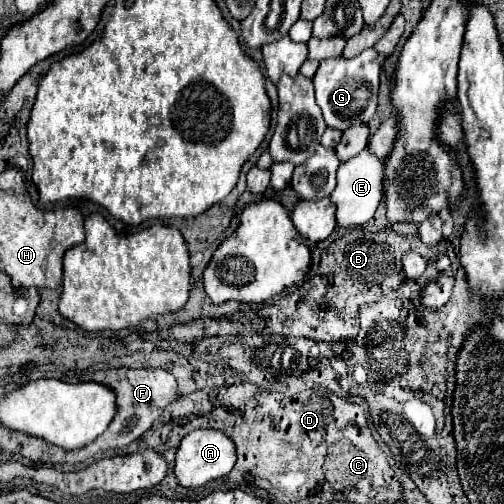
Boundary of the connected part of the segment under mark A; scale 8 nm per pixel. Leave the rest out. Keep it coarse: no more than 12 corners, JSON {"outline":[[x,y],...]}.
{"outline":[[220,430],[190,432],[176,452],[180,486],[226,476],[236,446]]}

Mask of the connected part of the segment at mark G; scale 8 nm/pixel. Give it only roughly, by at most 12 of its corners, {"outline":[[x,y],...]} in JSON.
{"outline":[[384,56],[322,60],[312,82],[328,126],[370,122]]}

